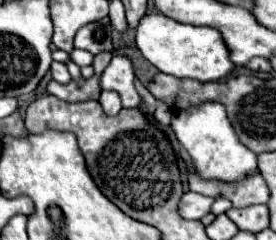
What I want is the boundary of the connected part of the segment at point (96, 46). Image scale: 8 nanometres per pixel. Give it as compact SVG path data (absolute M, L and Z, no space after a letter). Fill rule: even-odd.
M109 18L83 26L79 34L75 34L75 48L87 50L93 56L101 52L113 52L111 34L109 34Z

